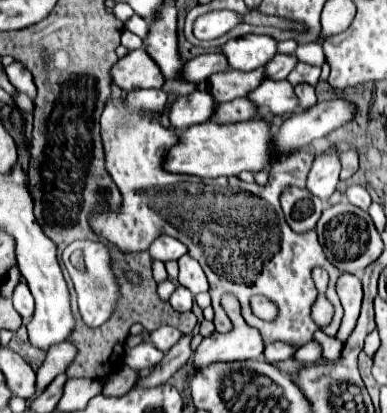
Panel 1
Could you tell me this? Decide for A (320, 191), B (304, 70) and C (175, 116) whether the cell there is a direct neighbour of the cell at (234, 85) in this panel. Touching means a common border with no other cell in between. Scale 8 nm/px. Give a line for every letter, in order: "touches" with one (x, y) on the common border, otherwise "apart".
A: apart
B: apart
C: touches (210, 94)

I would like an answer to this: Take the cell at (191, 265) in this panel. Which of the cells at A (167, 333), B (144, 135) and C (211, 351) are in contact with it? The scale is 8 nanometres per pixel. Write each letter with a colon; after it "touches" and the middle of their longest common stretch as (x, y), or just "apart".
A: apart
B: touches (202, 270)
C: apart

